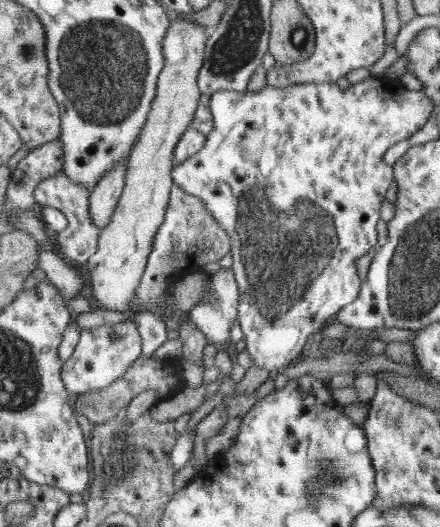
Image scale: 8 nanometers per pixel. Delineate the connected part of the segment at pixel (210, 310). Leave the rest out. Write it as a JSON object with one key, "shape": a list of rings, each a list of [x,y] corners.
{"shape":[[[219,271],[219,276],[211,278],[211,296],[207,298],[207,302],[203,302],[200,308],[195,308],[189,312],[192,321],[198,324],[199,328],[208,336],[212,344],[219,347],[229,347],[229,336],[231,336],[231,328],[233,322],[239,319],[238,311],[240,306],[241,294],[239,284],[236,281],[232,271]]]}

